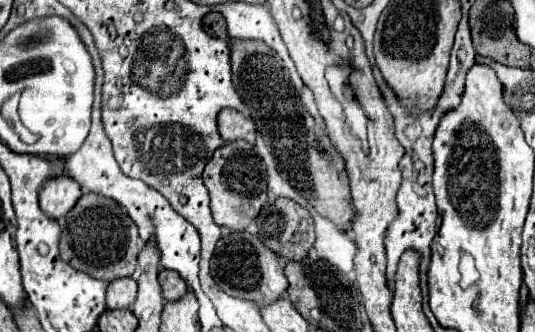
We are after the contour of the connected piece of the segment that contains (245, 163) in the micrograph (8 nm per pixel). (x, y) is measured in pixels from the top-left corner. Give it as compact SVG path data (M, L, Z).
M235 141L219 147L205 165L203 183L211 195L211 215L219 227L231 231L245 231L267 203L267 173L259 153L245 141Z

